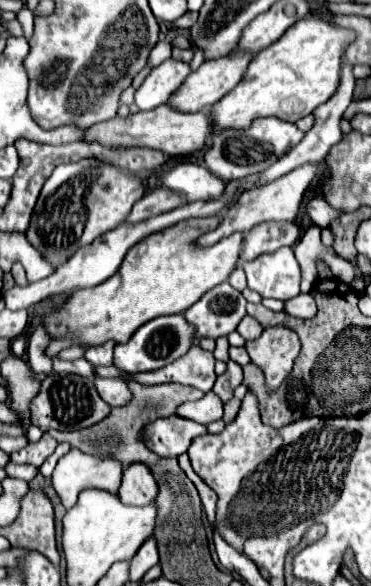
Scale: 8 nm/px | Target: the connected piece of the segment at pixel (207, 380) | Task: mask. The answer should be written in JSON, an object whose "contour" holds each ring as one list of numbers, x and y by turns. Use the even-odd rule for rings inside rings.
{"contour":[[191,346,191,352,187,356,181,356,173,364,167,364,167,368,159,368,155,372,139,372,139,374,127,374,115,366,107,368,95,368,97,376,101,378,119,378,127,382,129,378,139,384,163,384,163,382,179,382,195,386,203,392,209,392,215,384,215,358,211,352,205,352,201,346]]}

